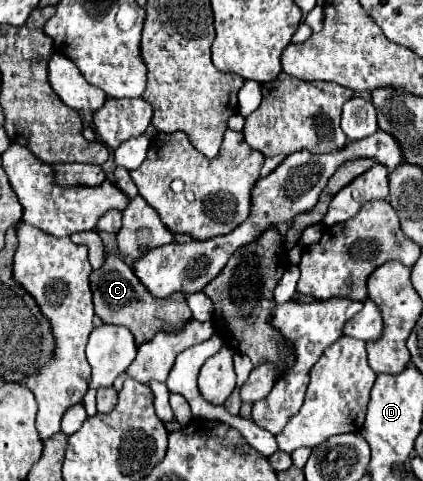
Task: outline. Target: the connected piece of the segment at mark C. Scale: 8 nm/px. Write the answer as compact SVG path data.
M109 256L99 270L91 272L91 292L95 314L105 324L119 324L129 328L137 346L149 342L157 332L179 332L193 318L185 292L173 292L167 298L155 298L133 274L133 268L115 256Z

